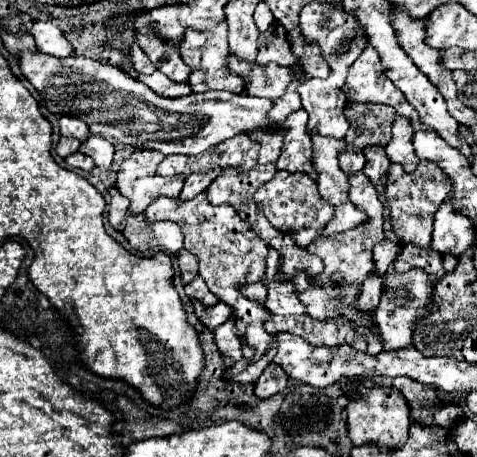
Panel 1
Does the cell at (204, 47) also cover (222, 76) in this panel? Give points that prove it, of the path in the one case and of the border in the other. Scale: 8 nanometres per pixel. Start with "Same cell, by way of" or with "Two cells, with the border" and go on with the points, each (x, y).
Same cell, by way of (217, 74)

